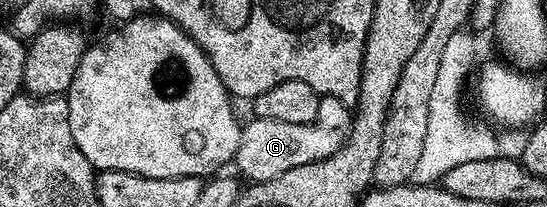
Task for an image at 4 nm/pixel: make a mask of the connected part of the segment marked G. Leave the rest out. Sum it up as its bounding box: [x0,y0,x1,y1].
[235,96,353,183]

